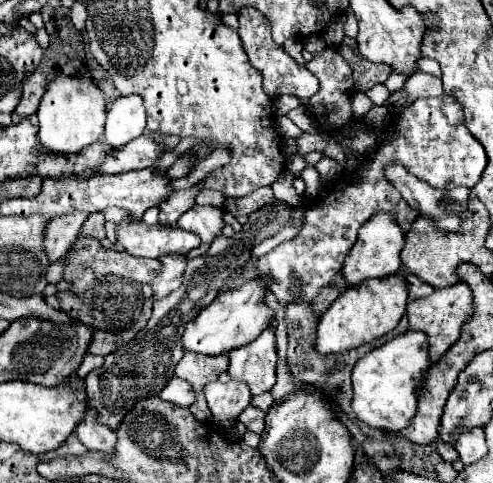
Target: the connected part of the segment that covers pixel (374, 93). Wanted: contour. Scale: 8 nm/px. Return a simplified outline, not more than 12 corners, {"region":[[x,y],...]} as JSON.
{"region":[[384,84],[366,92],[372,102],[386,102],[390,92]]}

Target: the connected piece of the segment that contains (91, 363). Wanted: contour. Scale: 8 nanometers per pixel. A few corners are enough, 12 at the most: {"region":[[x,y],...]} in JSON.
{"region":[[86,354],[78,366],[78,376],[84,378],[94,368],[102,366],[104,358]]}

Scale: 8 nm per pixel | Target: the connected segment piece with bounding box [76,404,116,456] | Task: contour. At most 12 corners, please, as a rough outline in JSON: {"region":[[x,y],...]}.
{"region":[[86,404],[86,414],[76,426],[88,450],[114,454],[116,432],[98,424]]}

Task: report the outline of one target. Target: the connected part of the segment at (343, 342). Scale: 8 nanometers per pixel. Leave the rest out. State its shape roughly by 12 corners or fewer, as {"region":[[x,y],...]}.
{"region":[[400,276],[362,282],[318,322],[316,350],[342,354],[392,332]]}

